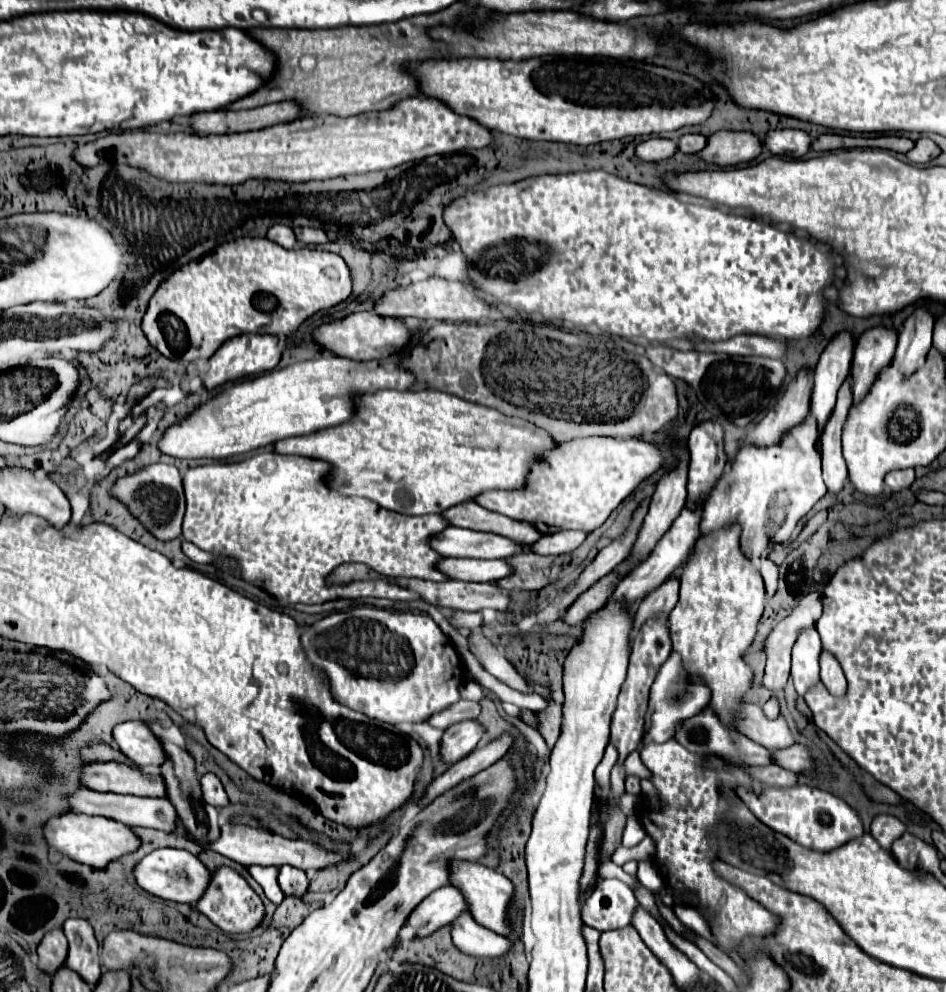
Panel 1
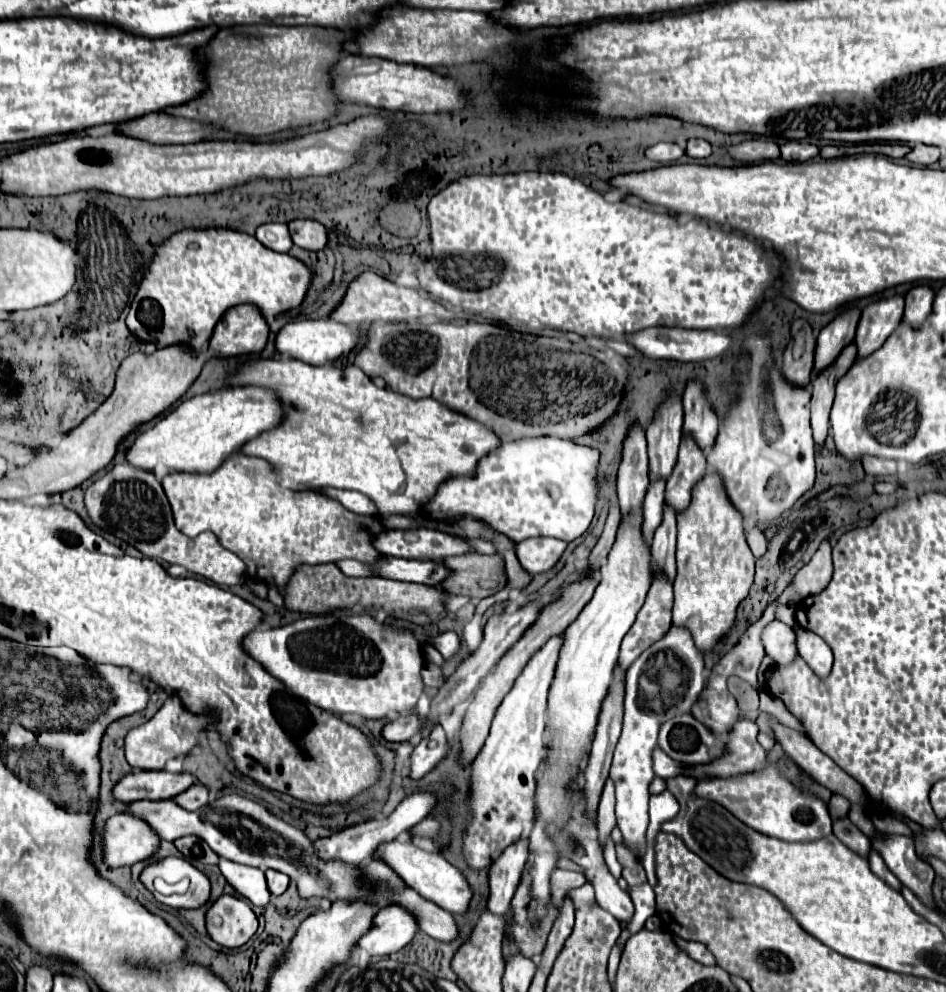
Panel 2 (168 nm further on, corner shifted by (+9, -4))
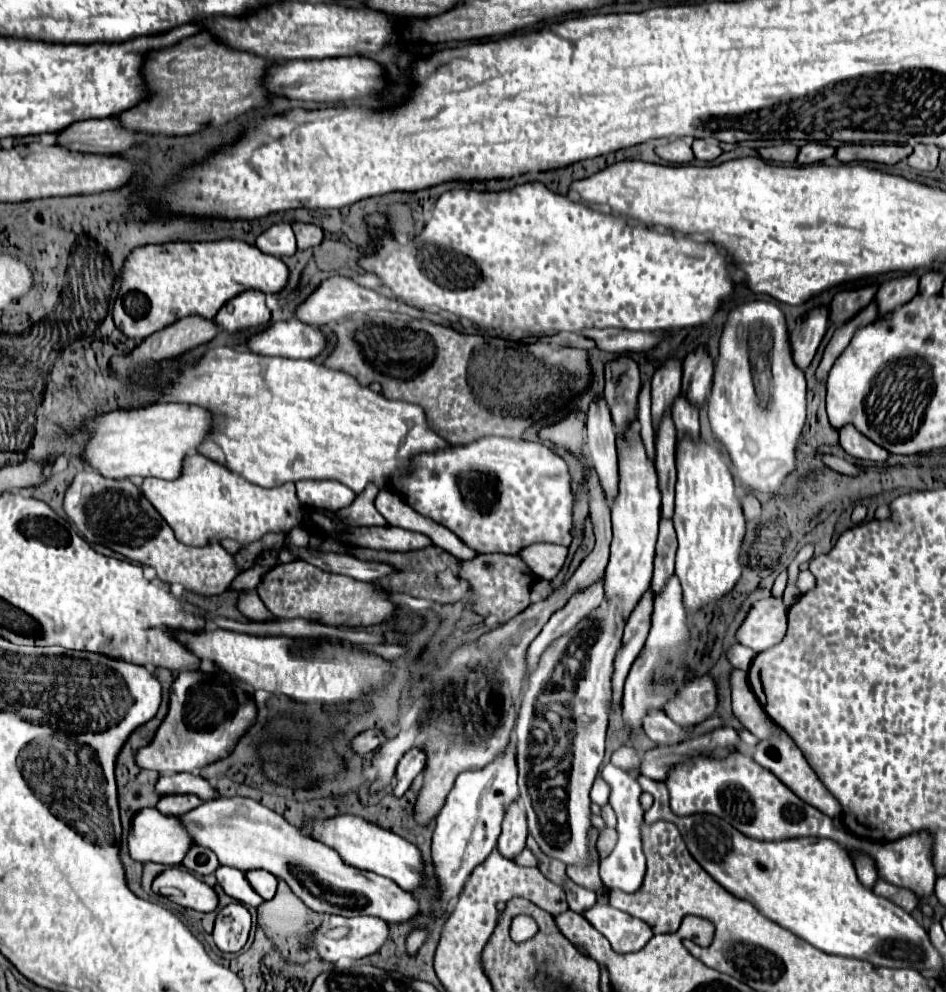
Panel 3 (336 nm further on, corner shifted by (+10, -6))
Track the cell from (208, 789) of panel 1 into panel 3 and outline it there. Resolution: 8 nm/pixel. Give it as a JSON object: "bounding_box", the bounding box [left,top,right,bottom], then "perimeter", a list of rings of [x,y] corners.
{"bounding_box":[157,795,203,817],"perimeter":[[[165,795],[159,799],[157,803],[157,809],[163,813],[163,815],[173,815],[173,817],[179,817],[195,807],[199,807],[203,801],[197,797],[197,795]]]}

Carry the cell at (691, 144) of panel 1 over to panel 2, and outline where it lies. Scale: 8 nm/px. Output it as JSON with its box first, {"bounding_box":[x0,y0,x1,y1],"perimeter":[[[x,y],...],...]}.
{"bounding_box":[686,139,712,159],"perimeter":[[[690,139],[688,141],[688,147],[686,147],[688,157],[702,159],[702,157],[708,157],[710,153],[712,153],[712,145],[708,141],[704,141],[704,139]]]}

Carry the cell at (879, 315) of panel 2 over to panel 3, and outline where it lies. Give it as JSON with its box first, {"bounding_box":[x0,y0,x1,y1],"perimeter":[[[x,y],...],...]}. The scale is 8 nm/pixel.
{"bounding_box":[873,275,919,317],"perimeter":[[[907,275],[907,277],[899,277],[883,283],[873,299],[877,305],[879,317],[885,317],[893,309],[911,301],[917,295],[917,283],[919,283],[917,275]]]}

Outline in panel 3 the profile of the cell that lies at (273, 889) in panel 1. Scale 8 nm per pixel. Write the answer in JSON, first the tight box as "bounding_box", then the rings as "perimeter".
{"bounding_box":[215,867,263,907],"perimeter":[[[219,867],[215,871],[215,877],[219,881],[219,885],[223,887],[223,891],[237,899],[239,903],[247,905],[247,907],[259,907],[263,903],[263,897],[251,887],[251,883],[247,881],[245,873],[233,867]]]}

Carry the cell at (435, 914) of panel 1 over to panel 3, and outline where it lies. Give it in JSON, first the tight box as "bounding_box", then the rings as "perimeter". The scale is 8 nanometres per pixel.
{"bounding_box":[311,915,389,963],"perimeter":[[[331,915],[329,925],[321,925],[315,931],[315,937],[311,941],[311,947],[317,949],[319,957],[327,963],[337,963],[339,959],[363,959],[373,953],[377,953],[389,939],[389,923],[371,917],[371,915],[359,915],[359,917],[339,917]]]}

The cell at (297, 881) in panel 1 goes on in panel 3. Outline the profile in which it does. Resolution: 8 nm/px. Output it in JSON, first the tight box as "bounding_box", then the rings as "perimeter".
{"bounding_box":[245,869,277,901],"perimeter":[[[257,869],[257,871],[247,871],[245,873],[251,887],[267,901],[267,899],[273,899],[275,891],[277,891],[277,877],[263,871],[263,869]]]}

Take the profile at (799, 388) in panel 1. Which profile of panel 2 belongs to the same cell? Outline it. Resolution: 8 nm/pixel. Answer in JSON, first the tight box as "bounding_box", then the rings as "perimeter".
{"bounding_box":[782,329,816,385],"perimeter":[[[808,329],[806,351],[800,359],[794,359],[792,349],[786,347],[784,357],[782,357],[782,375],[796,385],[808,385],[810,373],[812,373],[812,367],[814,367],[814,349],[816,349],[816,333],[812,329]]]}

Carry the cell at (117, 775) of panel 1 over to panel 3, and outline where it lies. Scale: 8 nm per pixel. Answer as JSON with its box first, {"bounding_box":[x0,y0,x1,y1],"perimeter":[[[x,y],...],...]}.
{"bounding_box":[155,773,215,801],"perimeter":[[[173,773],[173,775],[163,775],[157,779],[155,791],[159,795],[175,795],[175,793],[193,793],[199,795],[199,799],[207,801],[215,797],[215,791],[203,777],[195,777],[191,773]]]}

